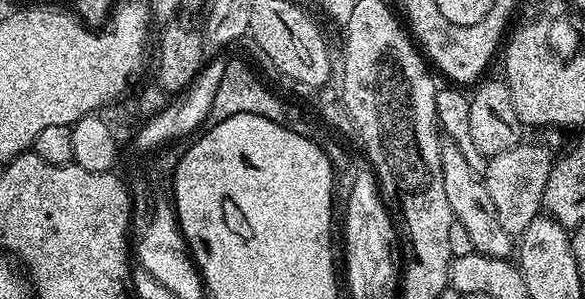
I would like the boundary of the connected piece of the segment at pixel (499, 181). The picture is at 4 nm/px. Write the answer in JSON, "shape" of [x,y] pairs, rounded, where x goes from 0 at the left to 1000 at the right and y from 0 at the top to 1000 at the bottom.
{"shape":[[[892,478],[834,528],[826,602],[839,669],[846,676],[846,706],[853,719],[853,746],[860,746],[860,773],[889,786],[901,746],[908,746],[908,732],[926,709],[928,639],[935,625],[935,585],[945,545],[940,502],[923,478]]]}

